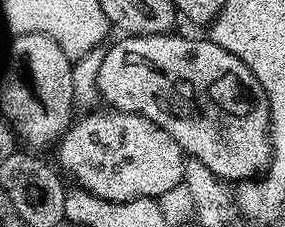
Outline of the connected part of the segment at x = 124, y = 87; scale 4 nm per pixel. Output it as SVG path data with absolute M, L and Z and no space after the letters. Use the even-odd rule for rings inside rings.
M178 34L154 36L122 35L118 44L105 48L103 67L99 69L99 90L102 101L119 112L137 112L155 122L181 147L186 157L203 162L218 180L240 182L260 177L269 167L269 103L263 86L235 54L223 50L213 40L192 40Z

